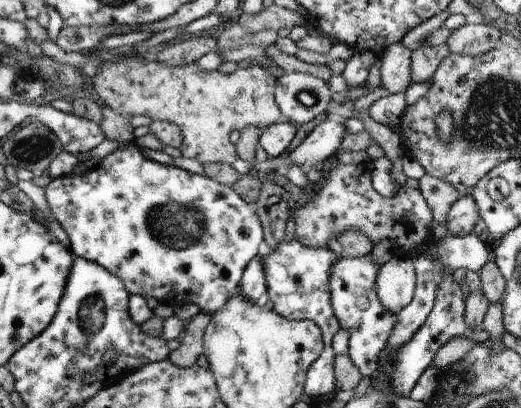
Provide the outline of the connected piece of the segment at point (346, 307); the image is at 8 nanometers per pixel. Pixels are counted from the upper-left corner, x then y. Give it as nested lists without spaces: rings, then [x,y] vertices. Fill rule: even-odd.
[[[371,255],[365,257],[339,257],[337,263],[331,269],[331,304],[335,318],[349,333],[348,353],[351,361],[357,365],[357,369],[363,372],[372,372],[376,368],[376,361],[385,343],[397,323],[395,314],[389,313],[377,299],[375,291],[375,279],[379,273],[379,267]]]

